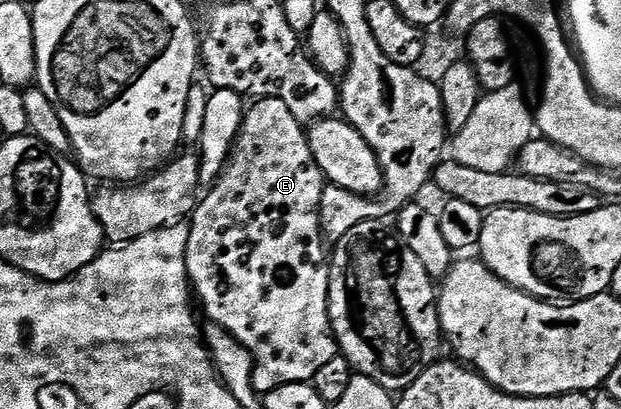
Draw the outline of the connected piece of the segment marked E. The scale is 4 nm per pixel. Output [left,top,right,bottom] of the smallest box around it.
[186,97,339,393]

